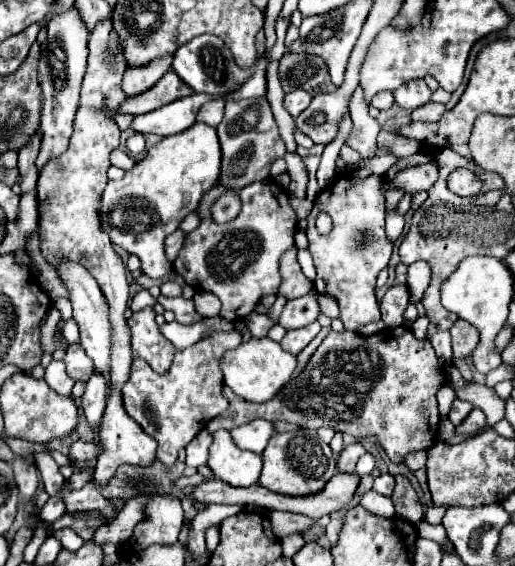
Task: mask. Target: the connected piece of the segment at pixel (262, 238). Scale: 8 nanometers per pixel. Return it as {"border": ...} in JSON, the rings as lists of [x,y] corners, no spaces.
{"border":[[[271,180],[269,182],[253,182],[241,190],[237,190],[241,198],[241,212],[227,224],[217,224],[211,216],[213,204],[227,192],[225,186],[213,188],[205,200],[201,200],[201,208],[197,214],[201,216],[201,226],[187,234],[187,240],[177,256],[183,264],[183,270],[175,270],[183,276],[183,280],[197,288],[207,290],[219,296],[223,302],[221,318],[235,322],[253,312],[255,304],[265,294],[277,294],[281,276],[279,276],[279,256],[295,244],[293,236],[297,230],[297,216],[287,202],[285,190]]]}

